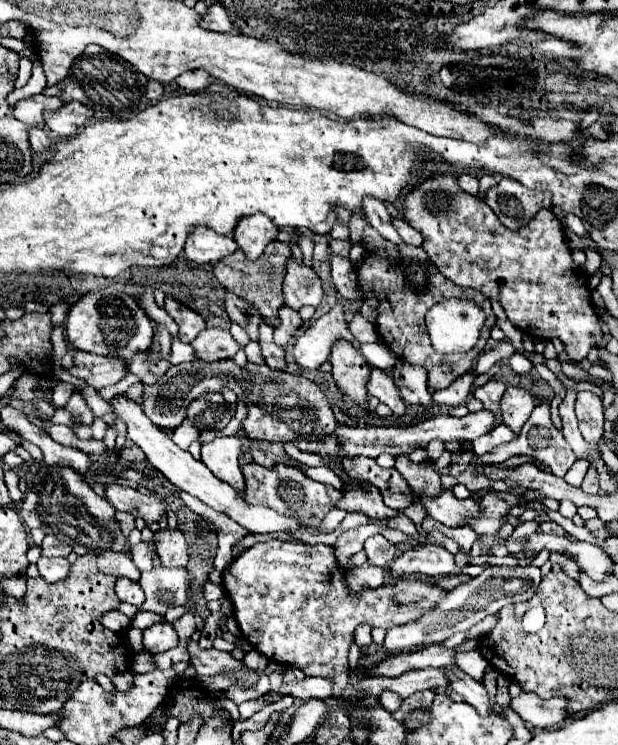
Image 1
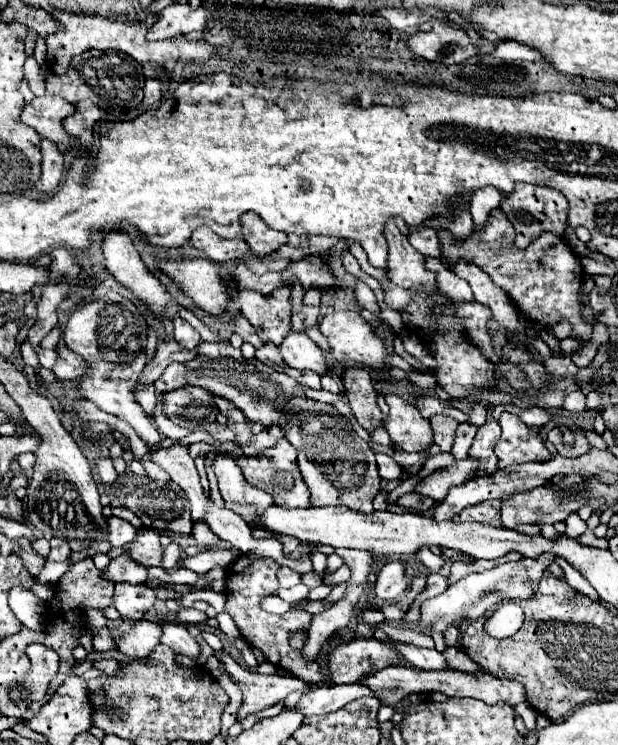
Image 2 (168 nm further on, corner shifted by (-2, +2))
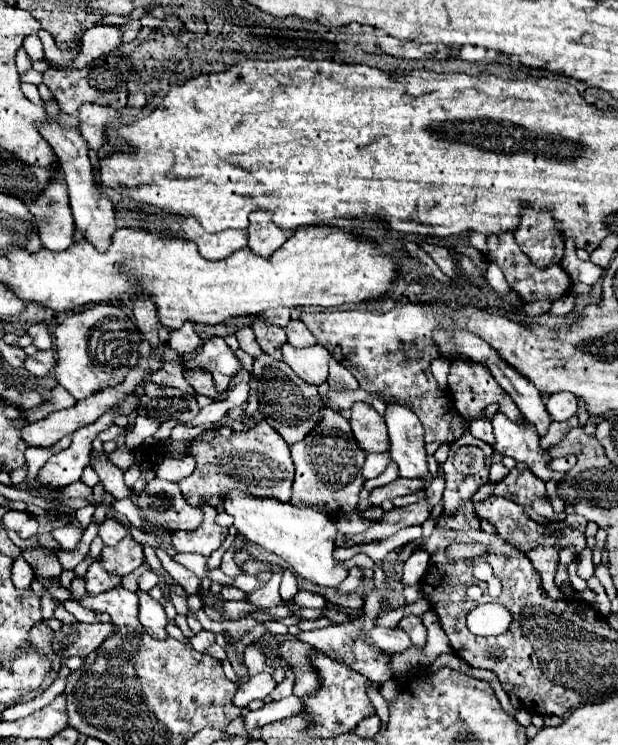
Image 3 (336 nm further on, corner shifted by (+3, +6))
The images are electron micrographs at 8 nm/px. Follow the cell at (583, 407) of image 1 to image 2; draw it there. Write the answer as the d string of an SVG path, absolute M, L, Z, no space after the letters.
M575 390L575 392L567 394L563 408L569 410L569 412L573 412L573 414L583 412L583 410L585 410L585 396L583 396L583 392L581 392L581 390Z

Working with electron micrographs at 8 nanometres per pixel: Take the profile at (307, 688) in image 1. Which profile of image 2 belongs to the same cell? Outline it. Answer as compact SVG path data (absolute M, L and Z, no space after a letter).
M217 650L215 658L223 662L225 670L231 674L233 682L243 692L243 704L237 710L237 720L243 720L247 714L265 710L289 696L291 692L305 692L309 690L309 684L295 678L295 676L277 676L277 674L259 674L247 668L241 668L225 650Z

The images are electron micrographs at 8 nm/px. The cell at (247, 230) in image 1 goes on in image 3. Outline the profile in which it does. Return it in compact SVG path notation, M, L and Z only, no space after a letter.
M252 212L248 226L248 248L258 256L270 256L276 252L286 240L288 232L276 228L272 224L272 216L268 212Z

